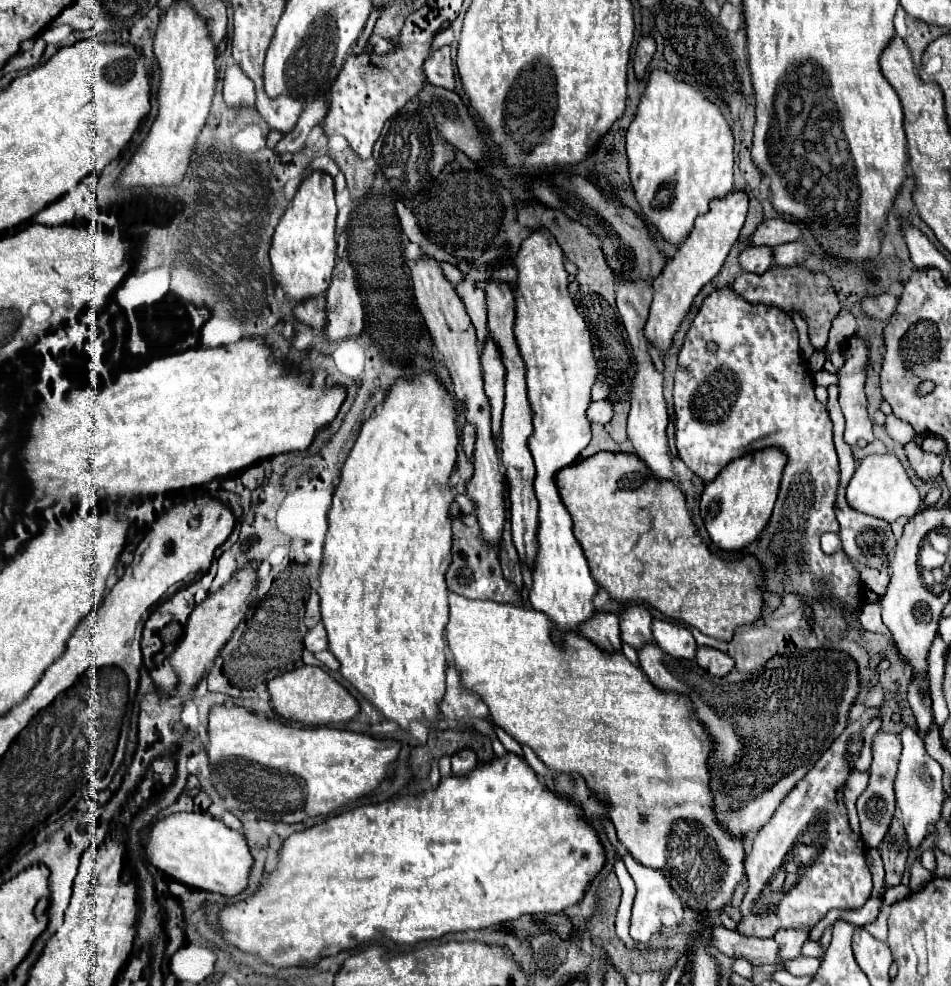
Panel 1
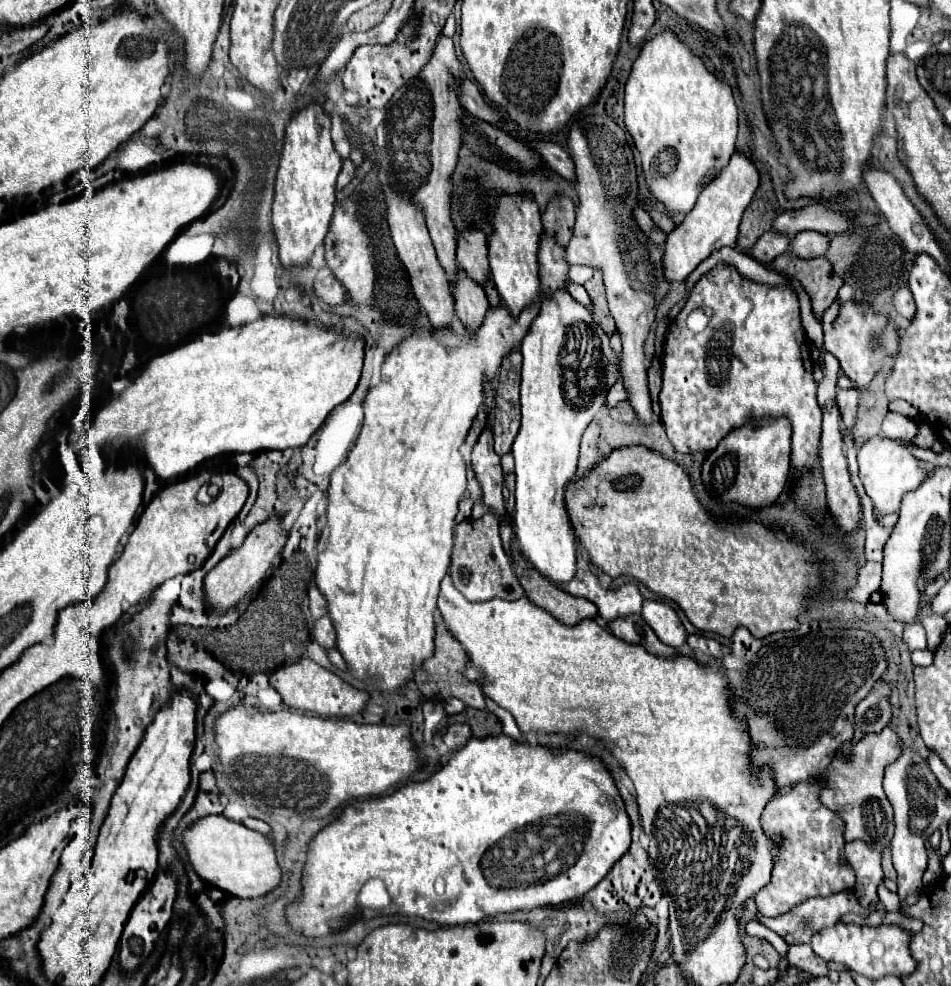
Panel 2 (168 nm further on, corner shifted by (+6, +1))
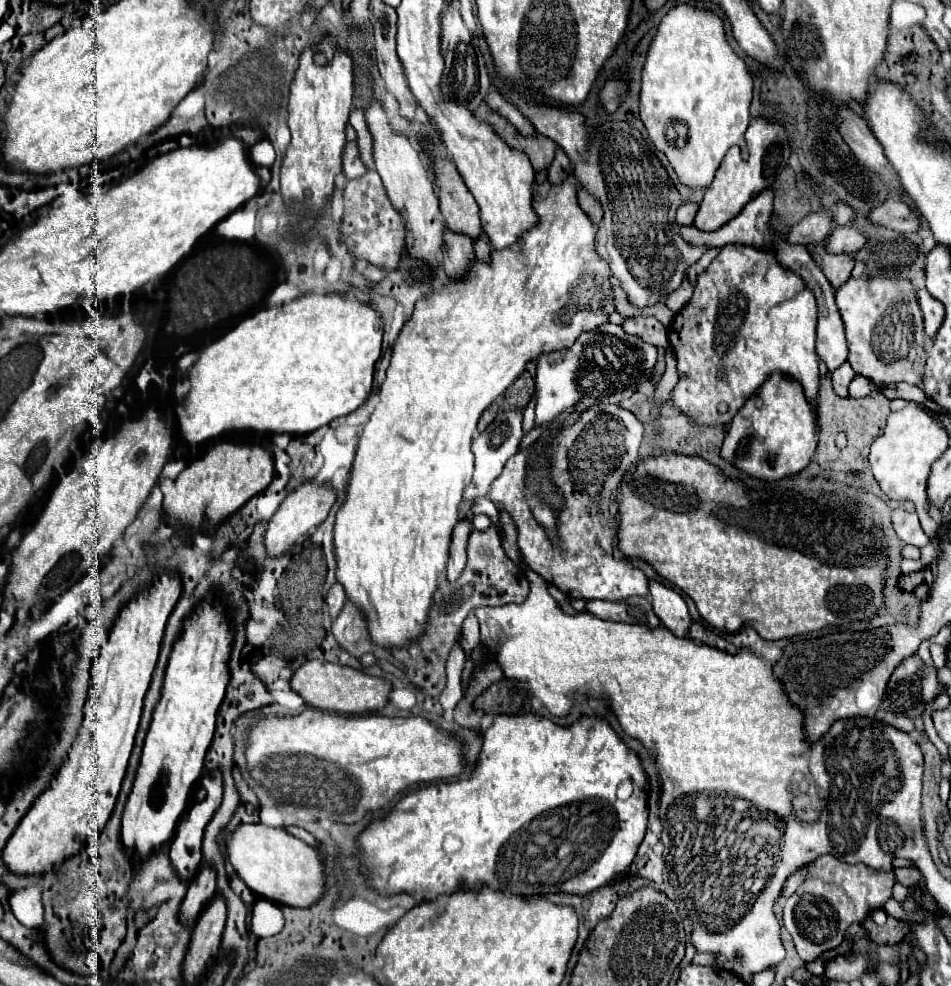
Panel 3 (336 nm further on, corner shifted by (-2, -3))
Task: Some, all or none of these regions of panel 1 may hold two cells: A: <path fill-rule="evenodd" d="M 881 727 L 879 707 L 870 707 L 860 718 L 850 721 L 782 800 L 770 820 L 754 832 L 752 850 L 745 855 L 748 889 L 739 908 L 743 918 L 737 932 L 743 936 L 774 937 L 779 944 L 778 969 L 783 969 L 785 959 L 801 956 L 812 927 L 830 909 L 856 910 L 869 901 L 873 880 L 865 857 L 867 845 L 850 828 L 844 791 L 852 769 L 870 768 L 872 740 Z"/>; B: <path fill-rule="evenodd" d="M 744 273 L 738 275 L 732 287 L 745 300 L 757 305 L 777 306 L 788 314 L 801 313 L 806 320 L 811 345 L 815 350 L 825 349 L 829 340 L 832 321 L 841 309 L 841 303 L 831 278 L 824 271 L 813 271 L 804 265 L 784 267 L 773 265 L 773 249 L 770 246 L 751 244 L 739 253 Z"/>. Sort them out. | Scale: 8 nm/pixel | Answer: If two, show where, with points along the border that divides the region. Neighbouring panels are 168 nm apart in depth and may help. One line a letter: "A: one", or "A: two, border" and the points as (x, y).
A: two, border (811, 927), (808, 924), (781, 927), (773, 936)
B: two, border (772, 266), (761, 273), (745, 272)

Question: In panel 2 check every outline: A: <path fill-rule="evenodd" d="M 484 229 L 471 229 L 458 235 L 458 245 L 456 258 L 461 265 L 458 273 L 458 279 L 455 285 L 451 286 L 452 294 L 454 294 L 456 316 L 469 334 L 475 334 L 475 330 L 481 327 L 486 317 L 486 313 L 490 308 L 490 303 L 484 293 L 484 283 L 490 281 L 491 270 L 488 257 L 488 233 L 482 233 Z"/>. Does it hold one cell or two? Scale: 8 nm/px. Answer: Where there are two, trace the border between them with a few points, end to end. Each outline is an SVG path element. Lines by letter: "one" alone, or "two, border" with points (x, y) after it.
A: two, border (461, 269), (472, 279), (482, 288)

